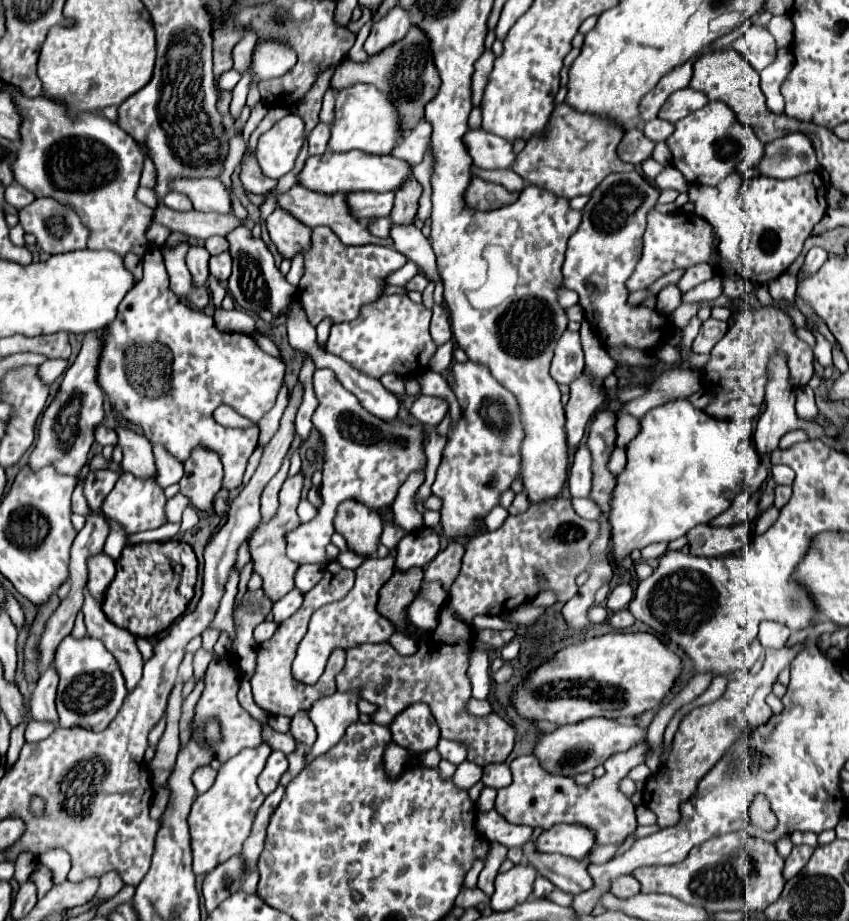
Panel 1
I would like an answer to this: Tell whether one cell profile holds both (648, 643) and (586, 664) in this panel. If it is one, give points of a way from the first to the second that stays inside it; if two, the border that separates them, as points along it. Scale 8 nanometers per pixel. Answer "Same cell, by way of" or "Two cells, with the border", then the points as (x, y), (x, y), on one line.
Same cell, by way of (617, 650)

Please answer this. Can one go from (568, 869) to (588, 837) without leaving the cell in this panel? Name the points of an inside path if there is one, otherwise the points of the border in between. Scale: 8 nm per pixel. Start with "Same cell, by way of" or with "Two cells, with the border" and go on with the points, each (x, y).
Two cells, with the border (532, 841), (535, 841), (535, 849), (536, 852), (539, 853), (563, 854), (569, 856), (571, 859), (576, 860), (587, 859)

